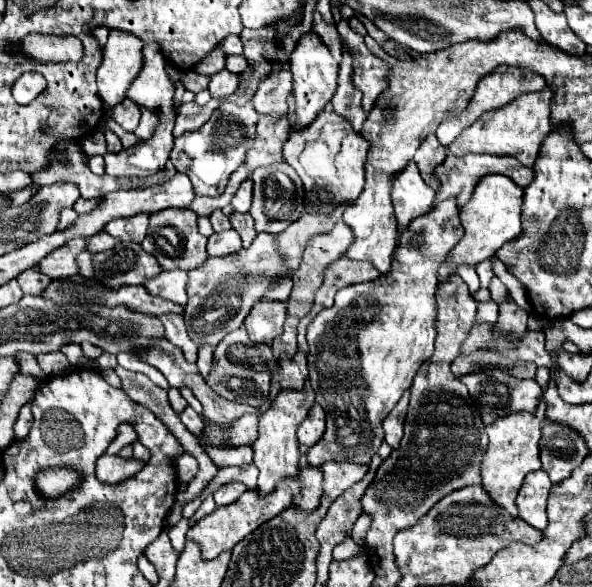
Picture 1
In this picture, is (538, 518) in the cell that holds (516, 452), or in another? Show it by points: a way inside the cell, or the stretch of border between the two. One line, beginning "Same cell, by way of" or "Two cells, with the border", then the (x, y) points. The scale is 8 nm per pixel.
Two cells, with the border (518, 517), (516, 497), (518, 496), (521, 486), (523, 485), (523, 480), (525, 480), (525, 476), (527, 476), (527, 474), (542, 469)

